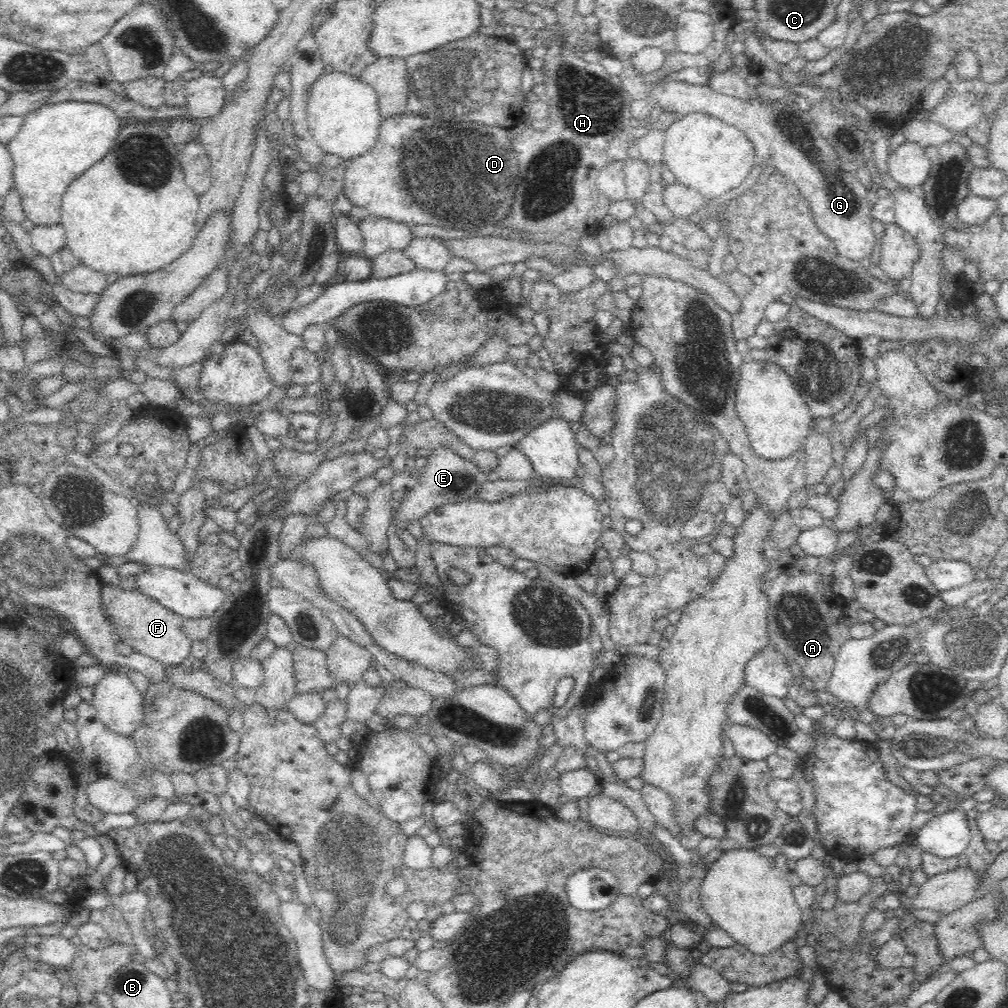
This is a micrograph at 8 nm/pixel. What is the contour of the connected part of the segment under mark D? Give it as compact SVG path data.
M404 113L398 116L391 116L382 122L380 126L380 134L378 134L378 142L374 148L370 148L370 152L364 152L356 158L348 161L345 170L345 181L343 193L348 197L350 203L363 209L368 215L386 218L398 223L406 223L408 225L428 224L428 226L437 226L449 232L449 234L476 234L481 228L504 221L510 213L513 204L514 192L517 187L517 178L519 175L519 160L513 149L513 145L508 139L508 131L497 125L476 124L476 122L458 122L458 124L450 124L450 122L440 122L440 120L430 120L414 113Z

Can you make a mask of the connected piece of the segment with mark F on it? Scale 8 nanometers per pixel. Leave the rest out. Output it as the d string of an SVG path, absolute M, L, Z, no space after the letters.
M103 583L100 590L100 606L119 640L131 646L133 652L140 652L158 660L164 668L178 666L184 658L190 658L193 642L186 636L184 618L162 606L157 600L137 589L124 590L119 585Z

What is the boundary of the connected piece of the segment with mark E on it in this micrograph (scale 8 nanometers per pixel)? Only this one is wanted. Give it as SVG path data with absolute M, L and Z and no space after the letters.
M448 447L433 448L426 457L425 465L420 469L418 484L415 488L406 492L406 497L401 502L394 520L396 520L395 531L406 529L406 525L412 520L421 520L428 512L437 509L439 506L454 503L461 500L475 499L478 490L490 480L487 473L482 472L474 463L460 457Z

